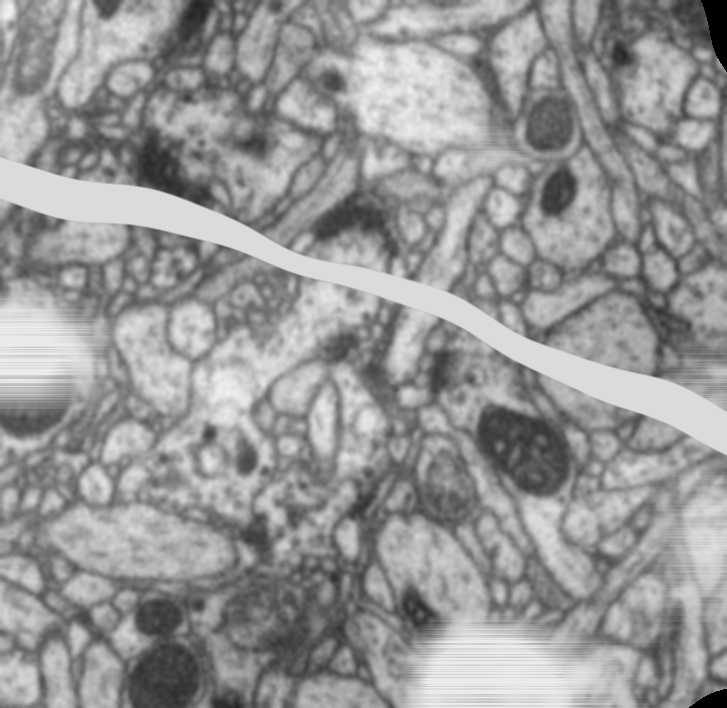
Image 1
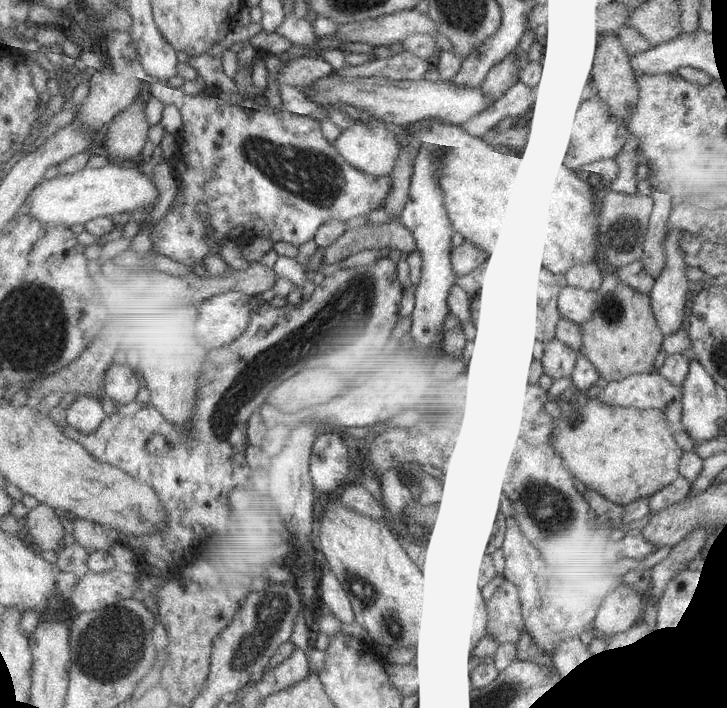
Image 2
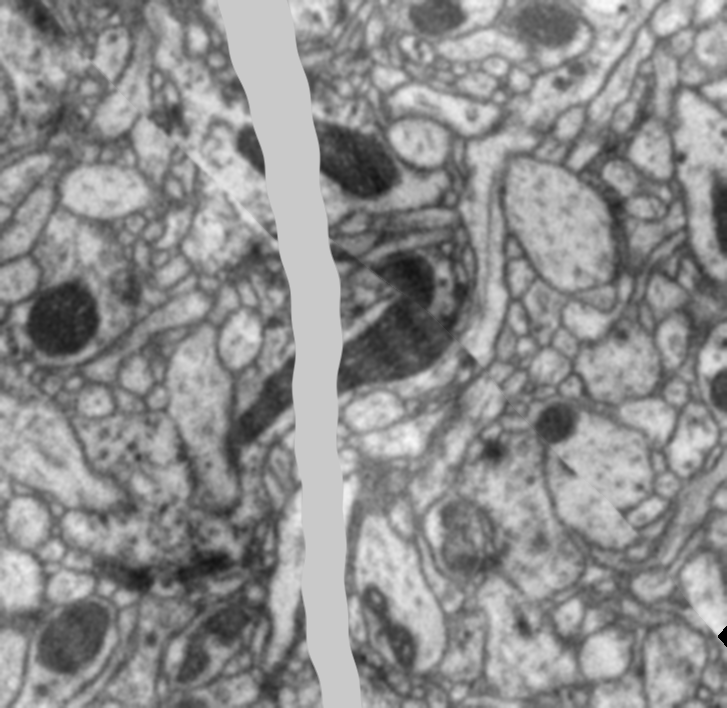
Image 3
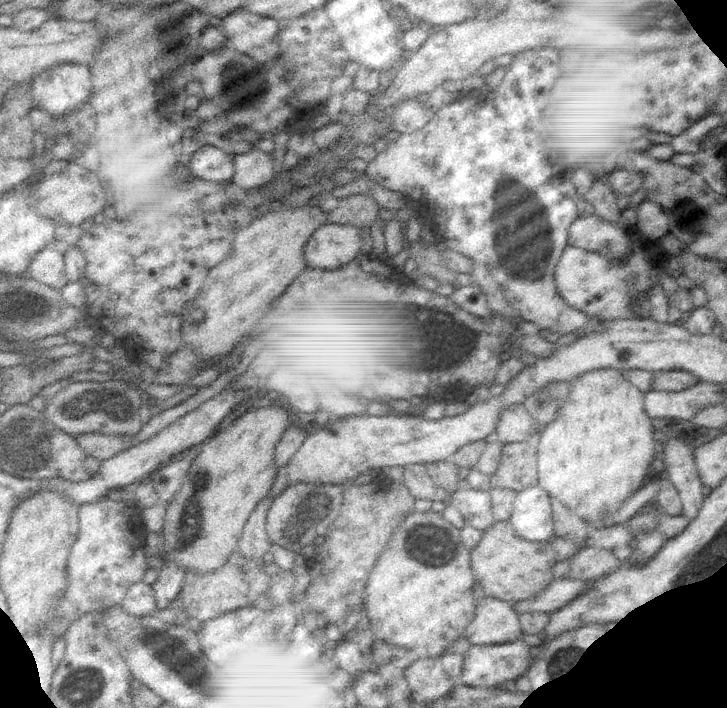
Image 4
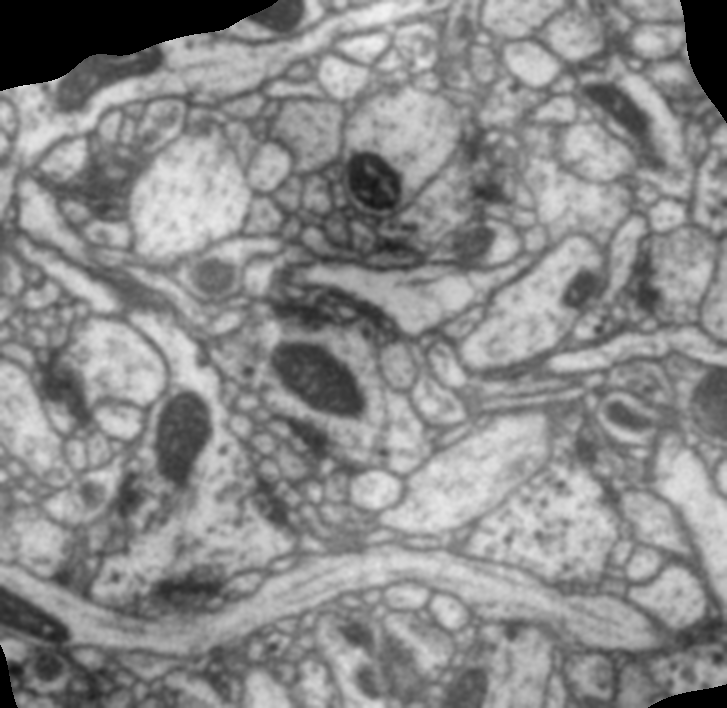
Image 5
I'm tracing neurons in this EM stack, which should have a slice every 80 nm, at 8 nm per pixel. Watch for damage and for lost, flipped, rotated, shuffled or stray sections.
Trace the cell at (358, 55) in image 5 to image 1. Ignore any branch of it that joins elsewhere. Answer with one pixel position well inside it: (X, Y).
(659, 270)

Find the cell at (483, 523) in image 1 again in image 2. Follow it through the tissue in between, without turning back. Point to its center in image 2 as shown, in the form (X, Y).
(504, 611)

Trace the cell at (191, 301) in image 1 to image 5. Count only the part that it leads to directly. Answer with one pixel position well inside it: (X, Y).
(373, 488)

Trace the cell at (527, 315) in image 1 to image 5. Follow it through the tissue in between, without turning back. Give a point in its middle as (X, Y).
(343, 79)

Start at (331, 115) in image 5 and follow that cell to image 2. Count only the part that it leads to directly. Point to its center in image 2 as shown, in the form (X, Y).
(622, 335)

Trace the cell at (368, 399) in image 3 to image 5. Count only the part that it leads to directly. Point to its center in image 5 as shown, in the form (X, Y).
(397, 363)

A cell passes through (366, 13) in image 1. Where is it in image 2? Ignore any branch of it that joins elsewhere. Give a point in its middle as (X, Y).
(400, 67)

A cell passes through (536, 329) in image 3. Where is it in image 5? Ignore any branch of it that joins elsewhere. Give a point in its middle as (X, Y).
(266, 217)

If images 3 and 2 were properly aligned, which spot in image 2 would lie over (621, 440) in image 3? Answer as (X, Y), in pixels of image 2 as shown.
(638, 421)

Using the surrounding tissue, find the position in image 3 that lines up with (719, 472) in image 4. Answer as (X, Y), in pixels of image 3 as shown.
(667, 154)

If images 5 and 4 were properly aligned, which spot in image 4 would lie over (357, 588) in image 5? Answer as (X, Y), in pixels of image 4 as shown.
(309, 152)

